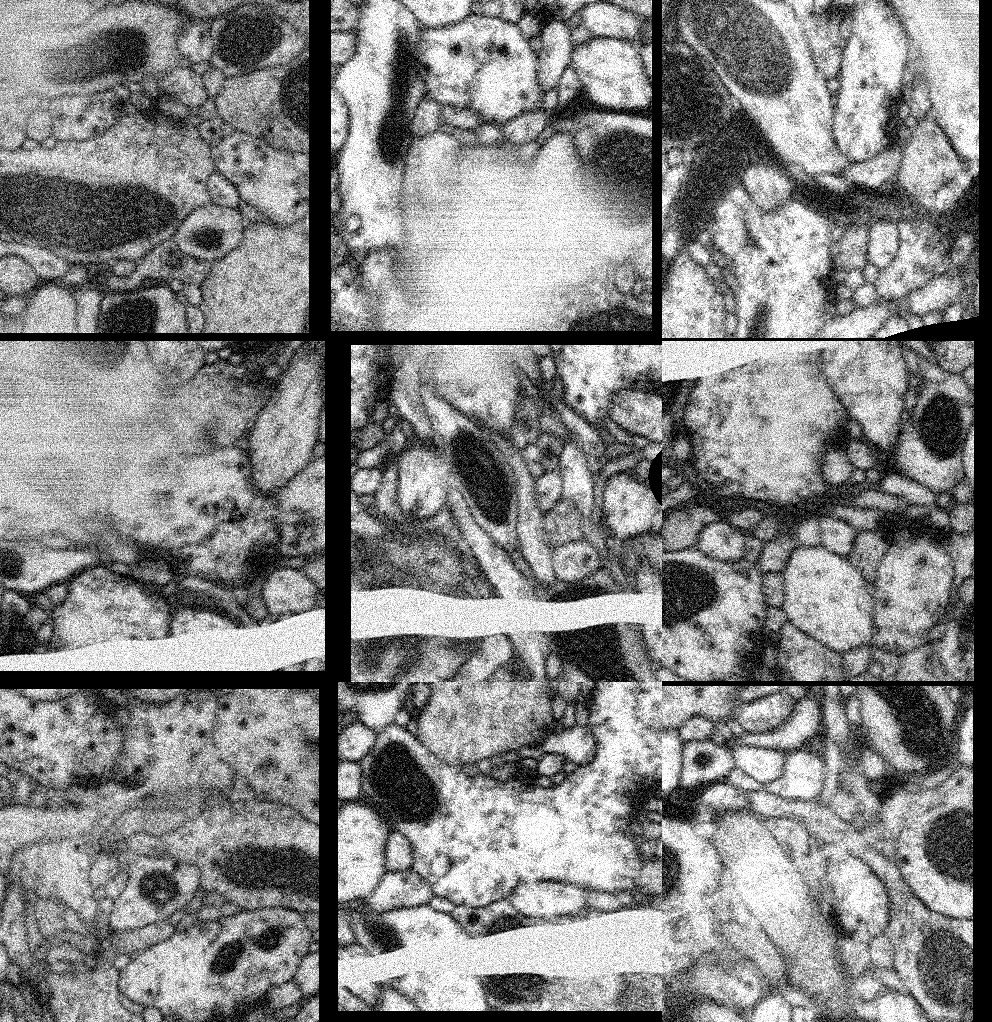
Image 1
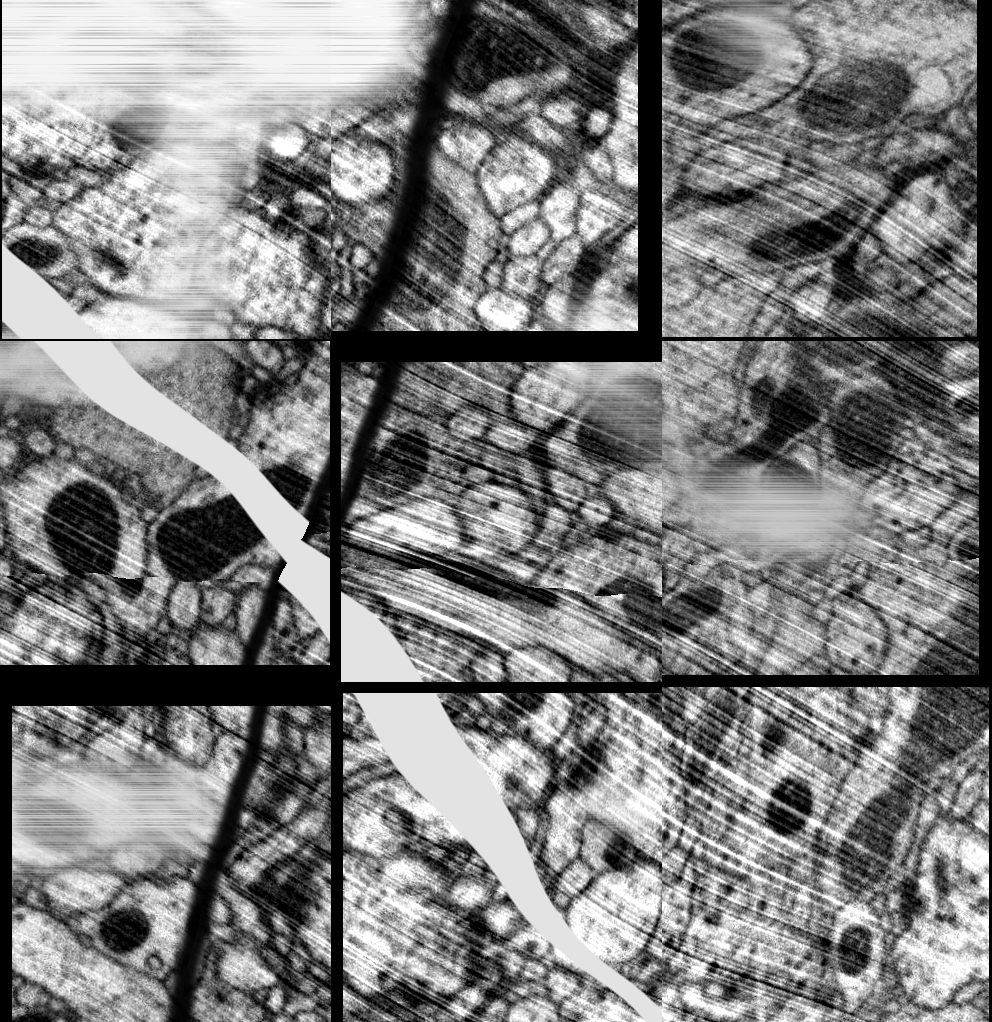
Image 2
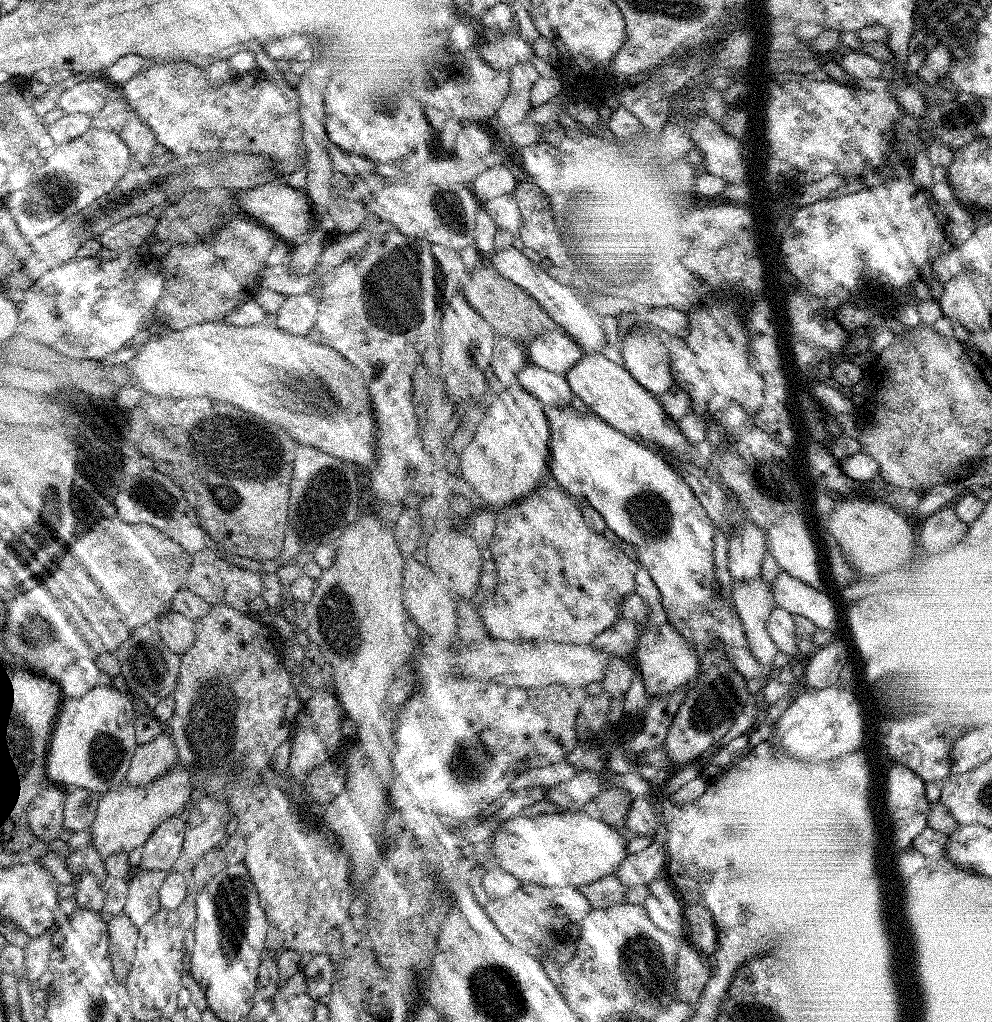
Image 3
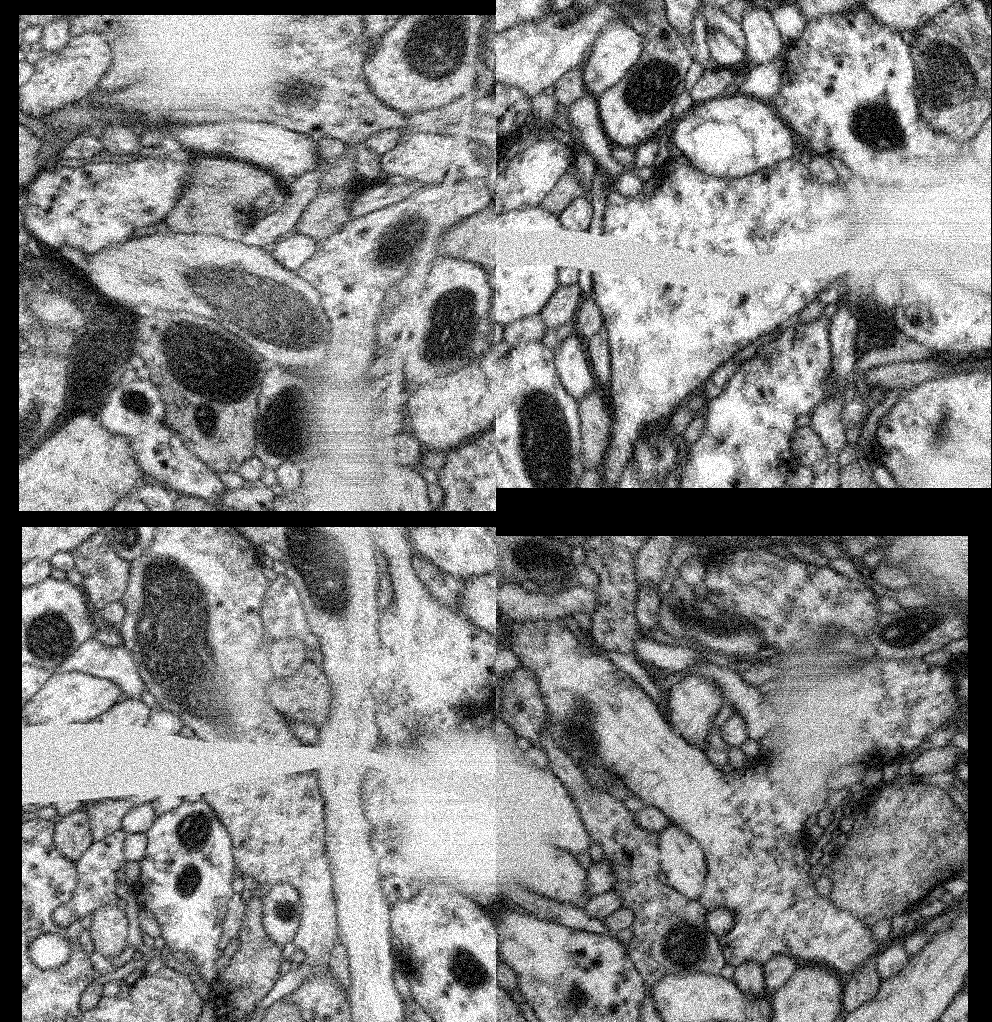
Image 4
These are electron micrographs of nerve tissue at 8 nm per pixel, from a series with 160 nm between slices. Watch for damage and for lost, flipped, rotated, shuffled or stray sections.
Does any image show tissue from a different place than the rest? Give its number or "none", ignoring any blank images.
none

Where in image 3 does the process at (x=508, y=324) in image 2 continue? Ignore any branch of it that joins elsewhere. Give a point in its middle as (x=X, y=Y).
(x=557, y=351)

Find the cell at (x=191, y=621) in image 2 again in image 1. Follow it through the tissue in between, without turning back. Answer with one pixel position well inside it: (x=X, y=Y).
(x=354, y=741)

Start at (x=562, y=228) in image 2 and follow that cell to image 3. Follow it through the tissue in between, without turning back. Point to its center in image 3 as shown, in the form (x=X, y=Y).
(x=499, y=181)

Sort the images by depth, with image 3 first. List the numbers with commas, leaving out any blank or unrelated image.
3, 4, 1, 2

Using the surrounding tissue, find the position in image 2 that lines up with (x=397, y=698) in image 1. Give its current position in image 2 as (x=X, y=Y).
(x=124, y=522)

